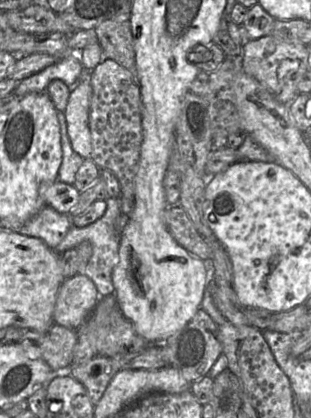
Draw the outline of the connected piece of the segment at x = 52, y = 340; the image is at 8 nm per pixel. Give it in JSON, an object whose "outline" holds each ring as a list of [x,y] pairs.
{"outline":[[[54,323],[47,331],[28,331],[16,342],[33,358],[43,360],[53,371],[70,367],[77,330]]]}

